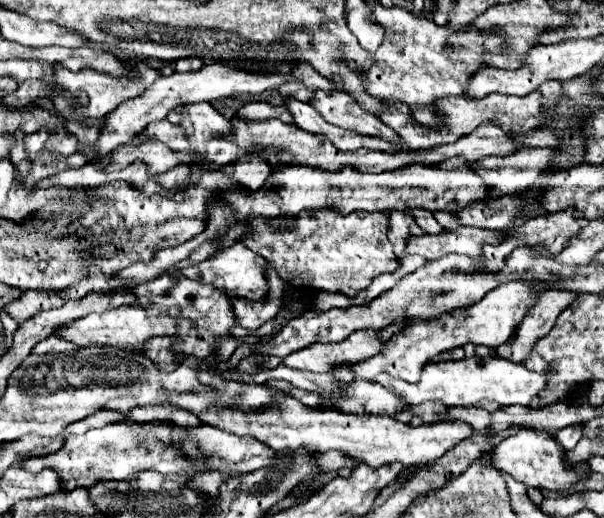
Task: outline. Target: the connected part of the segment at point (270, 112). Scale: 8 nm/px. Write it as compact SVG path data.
M247 103L237 113L235 119L241 121L267 121L267 119L279 119L283 123L293 123L293 117L287 109L267 105L267 103Z

